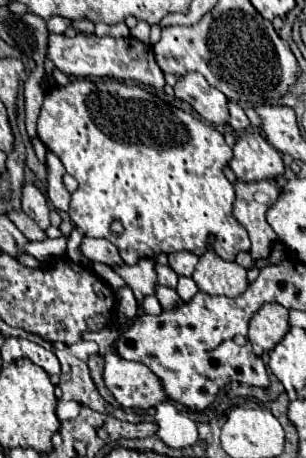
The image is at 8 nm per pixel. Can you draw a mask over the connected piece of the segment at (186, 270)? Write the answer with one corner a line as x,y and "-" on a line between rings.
172,253
168,255
168,265
172,271
184,277
192,277
194,267
198,263
198,257
194,253

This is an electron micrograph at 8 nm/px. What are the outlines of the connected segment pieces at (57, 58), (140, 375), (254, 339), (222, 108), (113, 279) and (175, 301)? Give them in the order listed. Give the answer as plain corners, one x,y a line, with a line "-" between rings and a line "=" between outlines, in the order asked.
50,33
48,57
62,73
70,77
110,77
110,79
148,85
148,87
154,87
156,91
162,91
166,85
164,73
154,59
152,47
134,37
126,37
126,39
96,37
96,35
64,37
64,35
=
116,351
106,353
104,361
104,383
122,407
150,409
168,399
160,377
156,377
146,365
126,361
=
266,303
252,319
248,329
248,339
256,355
272,351
282,337
288,333
288,309
278,303
=
186,73
174,87
178,99
188,101
200,117
214,125
228,123
228,99
218,89
212,89
200,73
=
94,263
92,269
94,269
94,273
96,273
106,285
110,285
112,289
122,289
122,287
126,287
124,279
118,277
112,267
108,267
108,265
104,265
104,263
=
162,285
156,287
156,297
158,297
162,309
166,309
166,311
184,305
184,301
178,297
178,293
174,289
168,289
168,287
162,287

